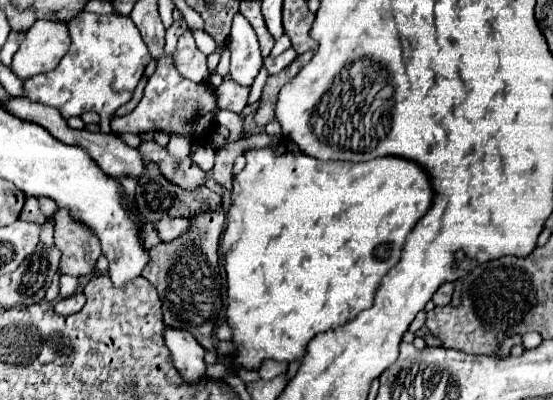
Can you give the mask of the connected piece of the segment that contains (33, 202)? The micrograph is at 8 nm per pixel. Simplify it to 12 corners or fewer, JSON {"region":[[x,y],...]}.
{"region":[[36,197],[26,199],[20,219],[46,221]]}

